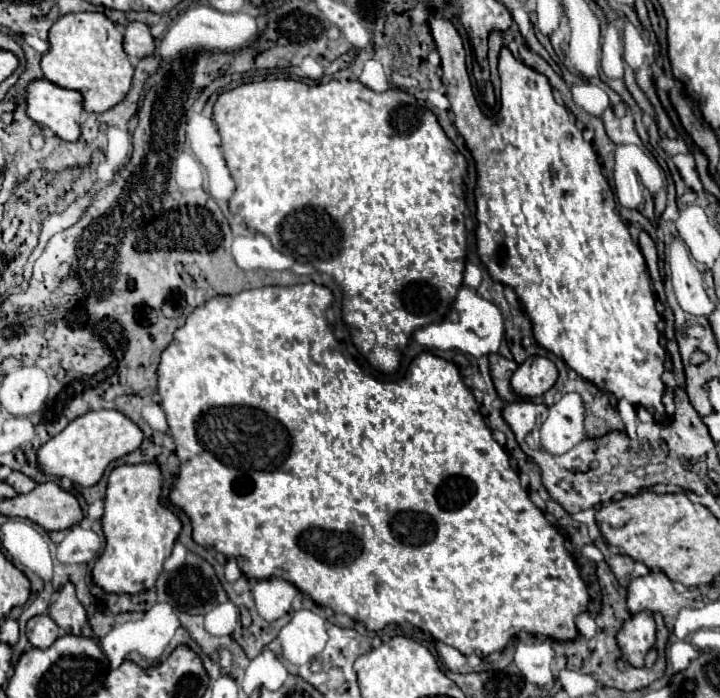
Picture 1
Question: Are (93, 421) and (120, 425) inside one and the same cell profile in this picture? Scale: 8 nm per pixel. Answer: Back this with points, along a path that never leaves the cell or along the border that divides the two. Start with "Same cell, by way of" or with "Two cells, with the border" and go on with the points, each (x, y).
Same cell, by way of (106, 419)

